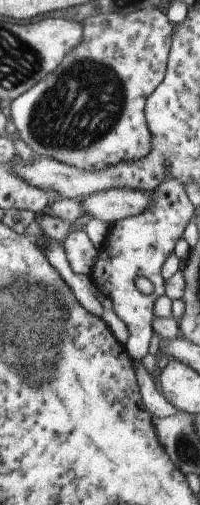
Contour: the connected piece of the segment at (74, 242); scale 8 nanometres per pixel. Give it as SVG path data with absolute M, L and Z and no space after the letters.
M81 225L72 228L61 243L71 271L89 277L95 264L96 250L83 230Z

